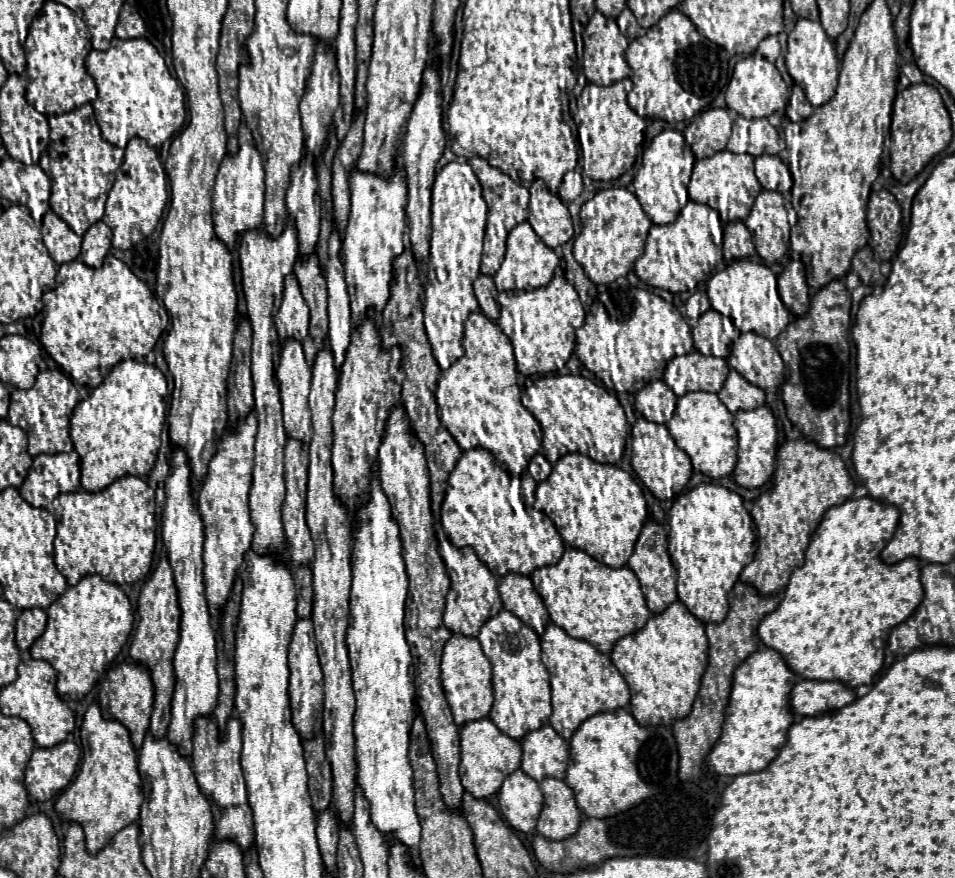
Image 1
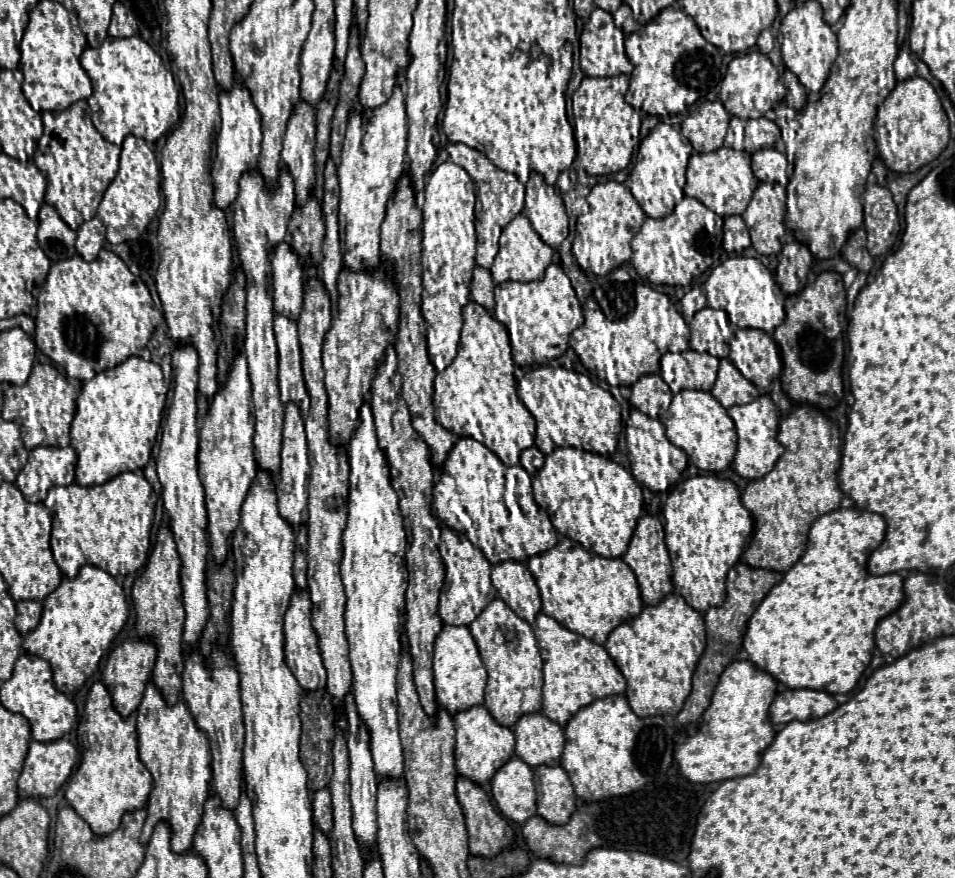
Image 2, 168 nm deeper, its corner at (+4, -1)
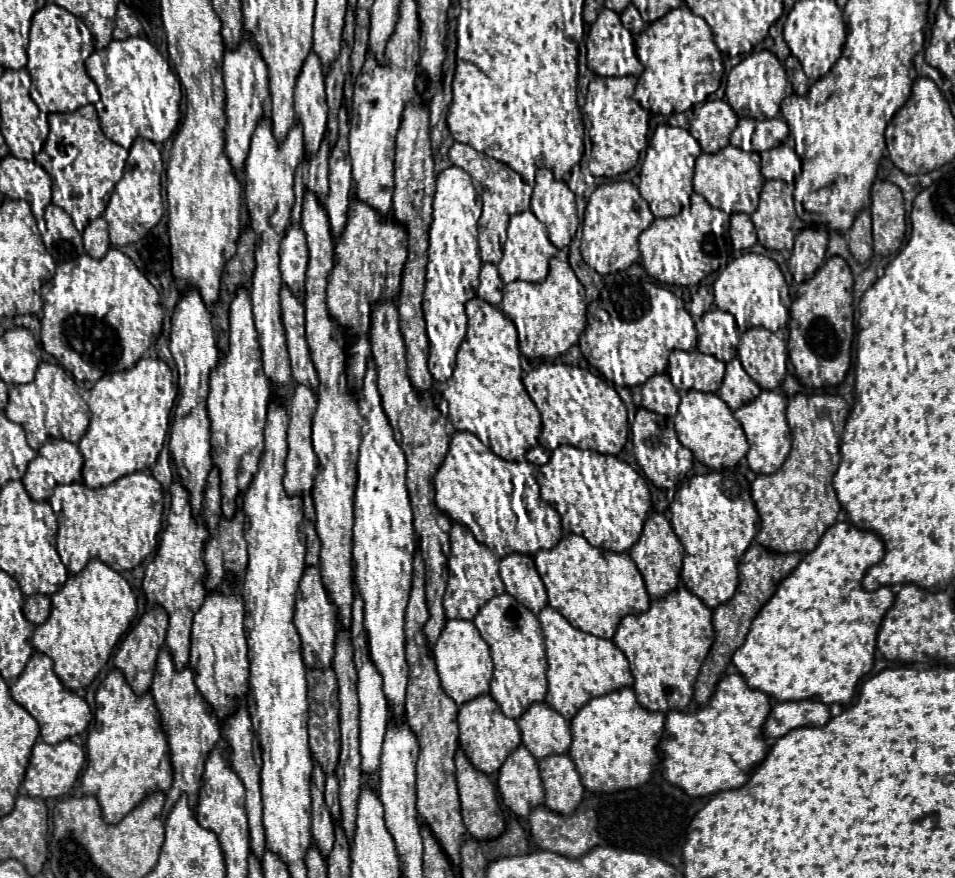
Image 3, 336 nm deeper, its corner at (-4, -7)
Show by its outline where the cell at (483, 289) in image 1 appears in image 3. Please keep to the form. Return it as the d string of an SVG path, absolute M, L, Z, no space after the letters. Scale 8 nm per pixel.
M484 264L480 270L480 286L476 290L476 294L486 300L492 306L498 306L502 302L502 280L498 274L498 268L494 264Z

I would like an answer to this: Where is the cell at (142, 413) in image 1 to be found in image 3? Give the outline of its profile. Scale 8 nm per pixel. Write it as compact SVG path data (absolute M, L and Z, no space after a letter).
M140 358L130 370L102 376L88 394L92 416L78 444L84 456L84 484L100 488L126 474L152 468L170 428L170 412L176 398L172 372L162 360Z

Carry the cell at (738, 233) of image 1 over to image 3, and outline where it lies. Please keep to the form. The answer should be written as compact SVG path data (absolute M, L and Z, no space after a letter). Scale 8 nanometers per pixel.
M734 214L730 220L730 238L734 250L748 250L756 244L756 230L748 214Z

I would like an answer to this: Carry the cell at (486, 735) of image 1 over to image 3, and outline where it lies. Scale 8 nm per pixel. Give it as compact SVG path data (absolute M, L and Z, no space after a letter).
M478 696L462 704L458 710L458 726L460 726L460 748L464 750L472 766L488 776L500 770L500 764L504 764L504 760L508 758L508 752L512 752L516 744L522 744L520 728L516 720L506 718L500 706L490 696Z

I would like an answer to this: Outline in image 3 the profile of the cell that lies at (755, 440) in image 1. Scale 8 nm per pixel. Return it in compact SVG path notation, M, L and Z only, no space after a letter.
M762 390L762 394L754 402L750 402L734 412L734 418L742 424L748 444L750 444L746 460L748 460L748 466L754 474L776 472L784 464L784 460L790 452L792 434L790 434L790 428L786 422L786 404L788 404L788 400L780 392Z

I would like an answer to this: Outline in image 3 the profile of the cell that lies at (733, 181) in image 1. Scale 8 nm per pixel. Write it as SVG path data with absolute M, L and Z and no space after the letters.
M726 146L716 154L700 154L696 158L694 170L694 192L704 196L708 204L720 208L726 214L752 214L756 210L764 176L761 174L760 154L762 152L744 152L734 146Z

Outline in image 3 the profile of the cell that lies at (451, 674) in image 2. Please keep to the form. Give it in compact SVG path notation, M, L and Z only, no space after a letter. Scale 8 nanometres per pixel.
M448 620L434 646L434 660L436 660L436 670L438 670L438 676L442 682L442 690L458 706L490 692L490 680L492 680L492 672L494 672L492 658L490 658L488 644L482 640L474 622Z

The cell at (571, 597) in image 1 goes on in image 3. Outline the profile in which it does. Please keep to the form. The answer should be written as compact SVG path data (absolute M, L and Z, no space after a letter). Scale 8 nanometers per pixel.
M566 534L554 548L540 550L534 556L534 562L538 566L536 570L548 592L548 606L554 608L556 612L560 612L574 628L578 628L586 634L592 634L592 636L598 636L604 640L612 640L616 634L616 628L620 626L620 620L624 616L628 616L628 614L636 616L650 608L650 596L646 592L644 580L642 580L636 564L632 562L632 558L626 552L616 554L616 552L600 550L600 548L590 546L586 542L586 538L582 538L578 534Z

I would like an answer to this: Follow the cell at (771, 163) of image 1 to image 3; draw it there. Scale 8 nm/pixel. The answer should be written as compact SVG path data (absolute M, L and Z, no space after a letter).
M776 146L772 150L764 150L762 154L762 176L766 180L784 180L788 186L794 184L800 174L800 158L788 146Z

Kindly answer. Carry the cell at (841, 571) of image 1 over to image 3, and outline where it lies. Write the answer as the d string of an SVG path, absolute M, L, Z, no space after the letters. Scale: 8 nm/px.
M836 522L834 526L830 526L830 528L824 532L824 536L820 538L820 542L818 542L818 546L814 548L814 552L806 554L806 556L800 560L800 564L794 568L794 572L792 572L788 578L782 580L782 584L778 586L776 594L768 600L768 604L766 604L766 606L758 612L758 616L754 618L754 622L752 622L752 626L750 626L750 632L748 632L744 644L734 652L732 662L734 662L734 666L740 670L740 674L744 676L746 684L748 684L750 688L754 688L754 690L766 692L768 696L772 696L772 698L776 698L776 700L780 700L780 702L786 702L786 700L806 700L806 698L808 698L808 700L818 700L818 702L828 704L828 706L834 704L834 702L838 702L838 704L842 704L842 706L848 704L850 698L852 698L854 692L856 692L858 682L860 682L860 680L872 670L872 666L874 666L876 634L878 634L880 622L882 622L882 618L884 618L884 612L888 612L888 608L892 608L892 600L896 600L896 596L894 596L894 592L892 592L890 586L882 586L882 588L878 588L878 590L874 590L874 592L868 592L868 590L862 588L862 578L866 576L868 568L872 568L874 564L880 562L880 556L884 556L884 540L882 540L876 532L872 532L872 530L860 530L860 528L856 528L852 522Z

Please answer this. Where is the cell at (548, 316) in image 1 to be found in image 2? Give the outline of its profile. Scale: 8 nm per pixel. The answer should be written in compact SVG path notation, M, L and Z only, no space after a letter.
M556 264L546 268L542 280L536 282L502 282L494 288L496 294L496 308L494 316L506 326L512 358L518 366L540 366L546 364L568 348L568 338L574 328L584 322L582 306L576 298L576 292L564 274L564 270Z

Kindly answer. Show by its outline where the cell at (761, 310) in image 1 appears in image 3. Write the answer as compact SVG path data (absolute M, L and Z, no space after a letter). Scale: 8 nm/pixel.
M745 252L720 272L720 276L714 282L714 300L718 310L730 312L736 318L738 332L744 334L748 328L768 328L770 332L776 332L786 326L789 321L789 307L782 300L791 300L788 285L778 264L762 254Z

